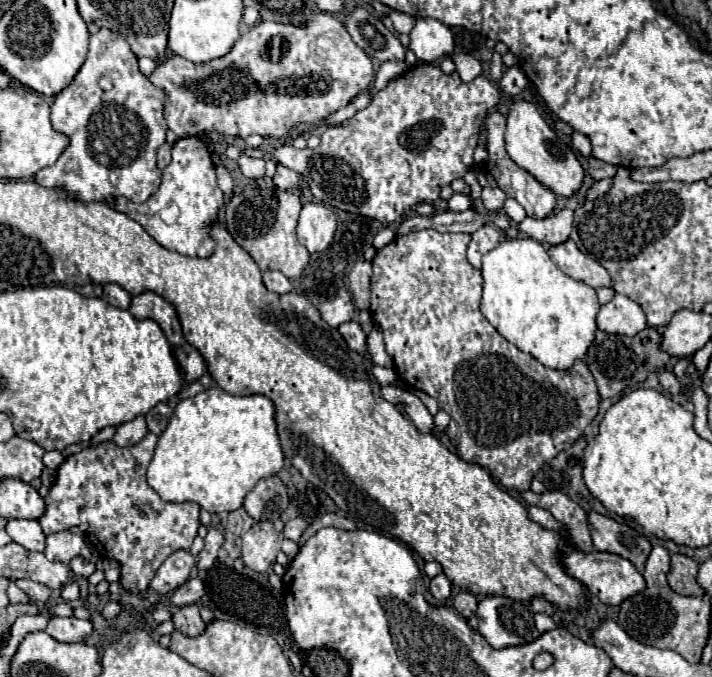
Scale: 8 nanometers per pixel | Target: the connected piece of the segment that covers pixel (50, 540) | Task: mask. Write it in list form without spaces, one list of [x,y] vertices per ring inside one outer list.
[[[64,529],[60,533],[46,535],[44,555],[50,561],[62,561],[62,563],[68,563],[72,557],[78,557],[78,555],[84,559],[90,559],[90,543],[84,537]]]

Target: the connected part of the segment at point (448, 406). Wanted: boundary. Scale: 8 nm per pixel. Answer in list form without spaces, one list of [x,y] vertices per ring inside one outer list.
[[[422,229],[422,231],[412,231],[404,237],[394,239],[392,243],[388,243],[384,249],[380,249],[372,261],[372,297],[370,297],[370,313],[374,323],[378,323],[378,329],[384,333],[384,343],[386,343],[386,351],[394,361],[394,367],[398,371],[400,377],[404,377],[408,381],[410,387],[420,389],[424,393],[428,393],[430,397],[434,397],[440,405],[442,411],[446,411],[450,415],[450,425],[446,427],[446,435],[450,439],[450,443],[454,445],[454,449],[458,451],[458,455],[468,461],[468,463],[476,463],[484,469],[490,469],[490,475],[494,481],[498,481],[500,485],[508,487],[508,489],[518,489],[518,491],[526,491],[530,489],[530,483],[536,475],[536,471],[550,459],[554,459],[560,451],[566,451],[574,445],[574,441],[582,435],[582,431],[592,423],[592,419],[598,413],[598,403],[600,403],[600,395],[596,391],[596,383],[594,377],[588,369],[588,365],[584,361],[576,361],[570,369],[566,371],[558,371],[558,369],[550,369],[544,367],[538,359],[534,359],[532,355],[520,351],[516,345],[508,343],[488,321],[486,317],[480,313],[480,295],[482,295],[482,275],[478,269],[474,269],[468,259],[466,259],[466,249],[470,243],[470,235],[468,233],[438,233],[436,229]]]

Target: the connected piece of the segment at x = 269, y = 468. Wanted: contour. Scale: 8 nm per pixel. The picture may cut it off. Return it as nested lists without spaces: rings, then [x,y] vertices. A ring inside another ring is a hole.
[[[210,387],[196,397],[182,399],[174,415],[158,437],[154,457],[148,465],[148,485],[170,503],[192,501],[206,509],[208,513],[230,513],[244,505],[246,493],[264,477],[276,475],[284,465],[284,453],[280,449],[276,423],[274,423],[274,405],[264,395],[236,397],[226,393],[220,387]]]

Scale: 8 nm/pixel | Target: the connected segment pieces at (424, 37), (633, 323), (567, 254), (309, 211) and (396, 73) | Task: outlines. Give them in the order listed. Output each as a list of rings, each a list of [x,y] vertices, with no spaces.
[[[436,19],[416,21],[416,57],[422,63],[436,63],[440,57],[454,53],[452,31]]]
[[[618,293],[608,305],[600,307],[596,323],[600,331],[614,333],[614,335],[630,335],[630,337],[648,327],[640,305]]]
[[[568,239],[562,245],[554,245],[550,251],[550,259],[572,279],[580,279],[588,283],[594,289],[600,287],[612,287],[612,277],[610,273],[594,259],[584,255],[572,239]]]
[[[304,203],[298,221],[298,241],[310,251],[324,251],[336,233],[336,215],[322,203]]]
[[[382,63],[382,67],[376,73],[376,81],[372,85],[372,93],[384,89],[384,85],[392,81],[392,77],[400,77],[400,75],[402,75],[402,63]]]

